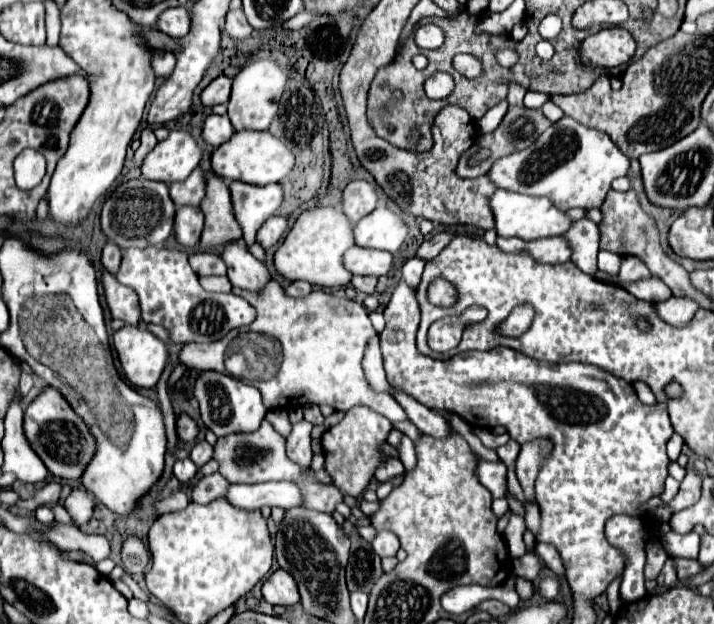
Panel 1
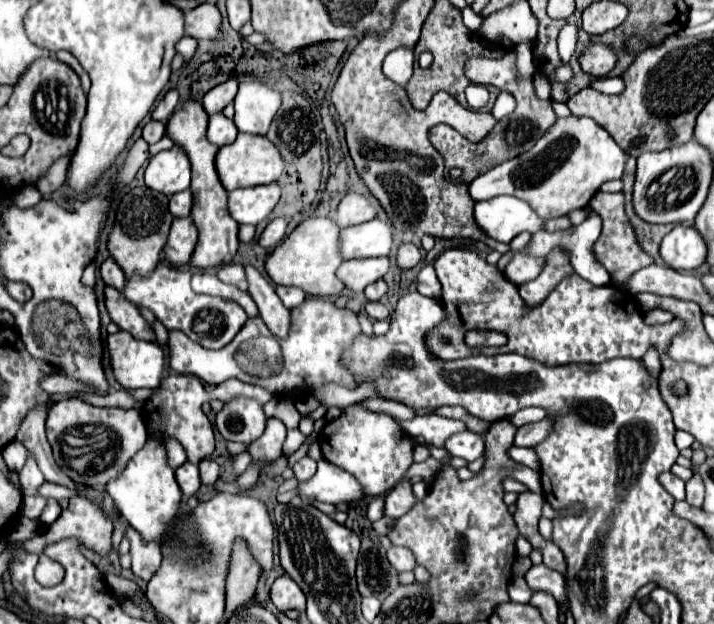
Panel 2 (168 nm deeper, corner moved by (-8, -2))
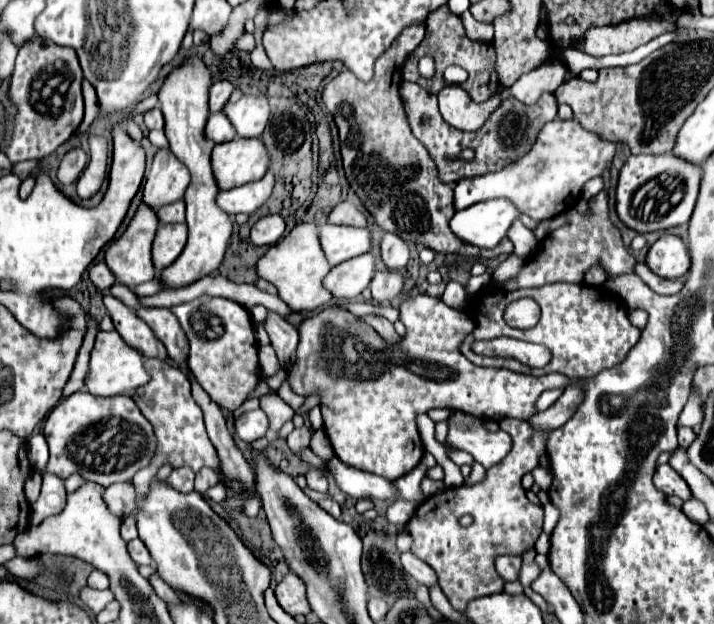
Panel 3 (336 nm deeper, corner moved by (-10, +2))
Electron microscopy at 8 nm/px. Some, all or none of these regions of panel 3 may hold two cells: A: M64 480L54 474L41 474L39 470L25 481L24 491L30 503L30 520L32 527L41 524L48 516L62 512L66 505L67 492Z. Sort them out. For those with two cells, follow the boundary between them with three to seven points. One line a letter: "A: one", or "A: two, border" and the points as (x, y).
A: two, border (42, 474), (39, 495), (30, 505)

